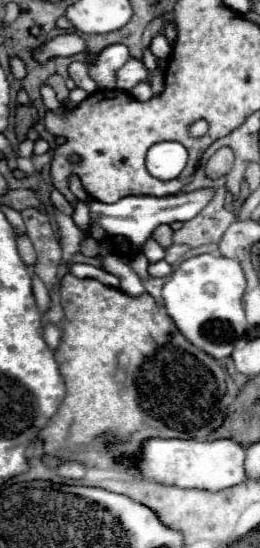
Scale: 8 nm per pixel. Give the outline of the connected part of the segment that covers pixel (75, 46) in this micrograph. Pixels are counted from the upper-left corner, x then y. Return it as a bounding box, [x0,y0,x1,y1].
[32,33,84,65]

